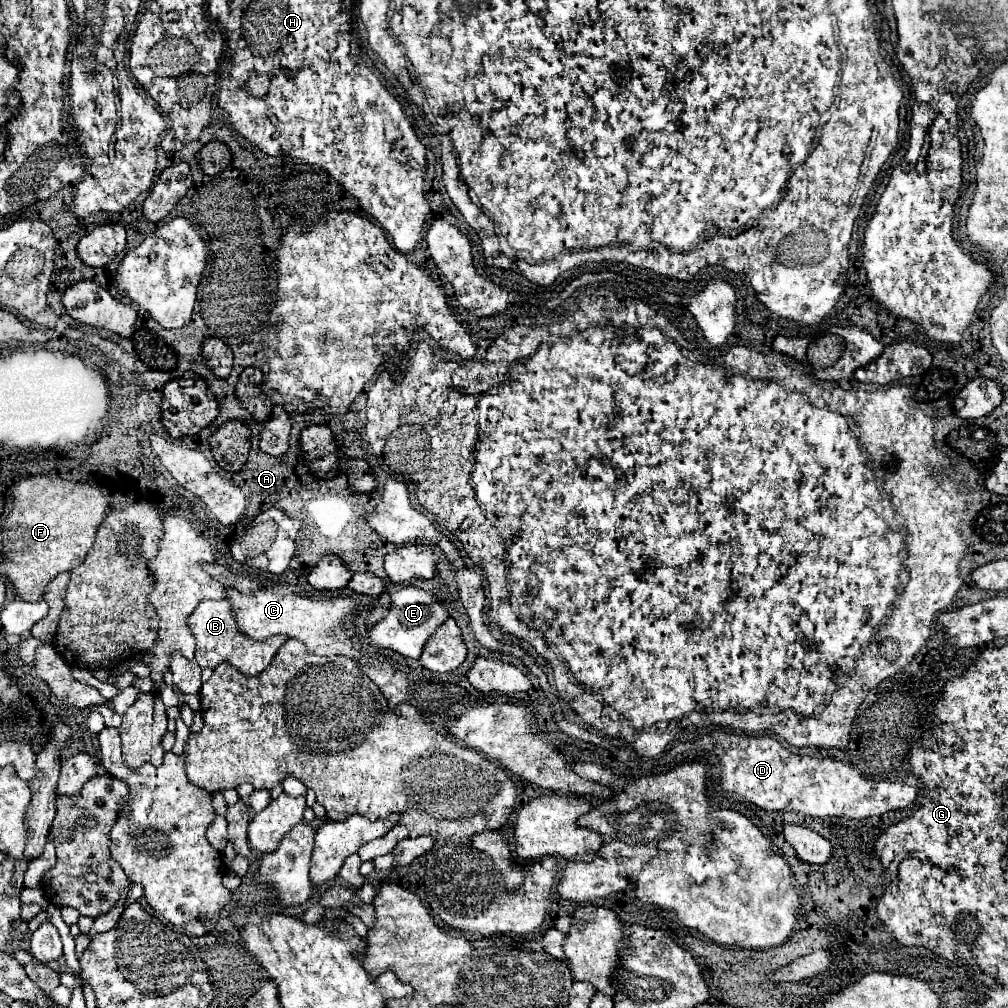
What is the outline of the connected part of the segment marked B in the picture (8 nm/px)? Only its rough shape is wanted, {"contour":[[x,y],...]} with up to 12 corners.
{"contour":[[228,600],[190,614],[198,666],[260,674],[286,636],[258,642],[236,628]]}

